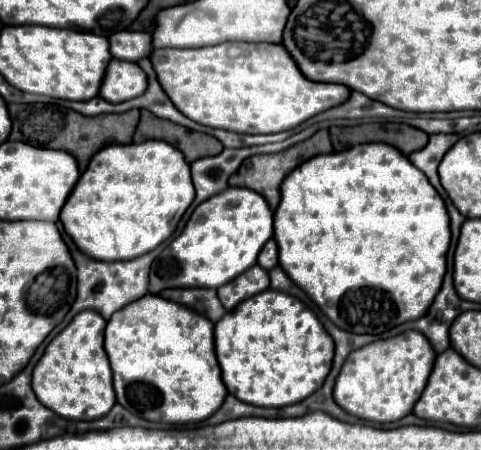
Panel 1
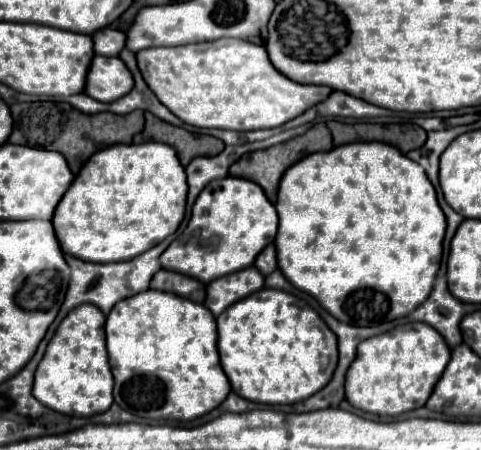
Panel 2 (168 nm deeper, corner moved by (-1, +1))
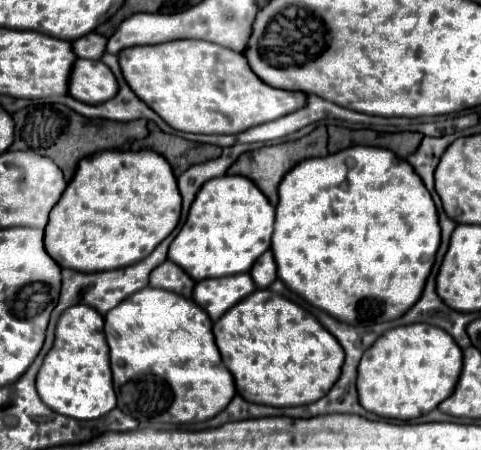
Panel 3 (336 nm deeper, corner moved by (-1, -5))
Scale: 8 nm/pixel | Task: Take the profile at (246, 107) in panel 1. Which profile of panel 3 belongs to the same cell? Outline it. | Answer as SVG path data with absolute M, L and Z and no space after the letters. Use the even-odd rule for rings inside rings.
M170 40L156 46L124 48L118 54L118 62L134 94L180 132L240 134L306 104L304 92L278 90L264 84L254 76L240 52L204 40Z

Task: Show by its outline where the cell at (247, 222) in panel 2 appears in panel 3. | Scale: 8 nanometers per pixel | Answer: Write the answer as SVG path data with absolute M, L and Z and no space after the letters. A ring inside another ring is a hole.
M220 176L208 180L188 212L188 218L168 250L168 258L200 282L240 272L250 272L254 260L270 248L274 230L274 206L244 176Z

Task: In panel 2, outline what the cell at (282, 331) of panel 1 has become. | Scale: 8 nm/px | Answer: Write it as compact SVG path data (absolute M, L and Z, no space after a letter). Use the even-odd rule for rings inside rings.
M262 288L218 316L218 352L222 368L232 384L232 390L260 404L294 404L316 394L332 378L338 362L336 334L322 322L322 318L300 298L284 290Z

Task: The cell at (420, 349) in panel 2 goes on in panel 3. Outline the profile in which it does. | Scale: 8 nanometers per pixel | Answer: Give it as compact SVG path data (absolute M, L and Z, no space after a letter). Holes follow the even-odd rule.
M408 324L384 332L370 346L358 366L360 404L382 418L410 420L434 410L450 392L462 372L462 350L442 328Z

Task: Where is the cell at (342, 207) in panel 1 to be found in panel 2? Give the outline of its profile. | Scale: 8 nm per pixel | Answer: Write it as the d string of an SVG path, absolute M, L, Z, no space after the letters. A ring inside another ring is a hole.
M352 142L352 144L336 146L328 152L314 152L304 156L304 160L296 162L284 172L280 180L276 210L280 216L280 226L274 240L276 254L278 254L278 268L298 290L304 290L306 294L314 296L320 302L320 306L330 314L334 314L334 318L338 318L340 322L350 322L350 326L380 326L384 322L392 322L396 318L408 316L412 310L418 308L418 304L422 304L428 298L430 286L434 286L434 278L440 268L446 216L438 206L436 190L426 178L426 172L422 170L422 166L406 158L396 146L390 146L384 142Z

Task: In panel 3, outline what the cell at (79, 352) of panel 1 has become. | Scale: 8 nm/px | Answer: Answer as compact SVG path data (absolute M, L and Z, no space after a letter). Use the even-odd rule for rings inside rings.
M76 304L62 312L56 324L54 346L44 358L36 378L36 388L48 408L76 420L94 420L116 408L102 314L86 304Z

